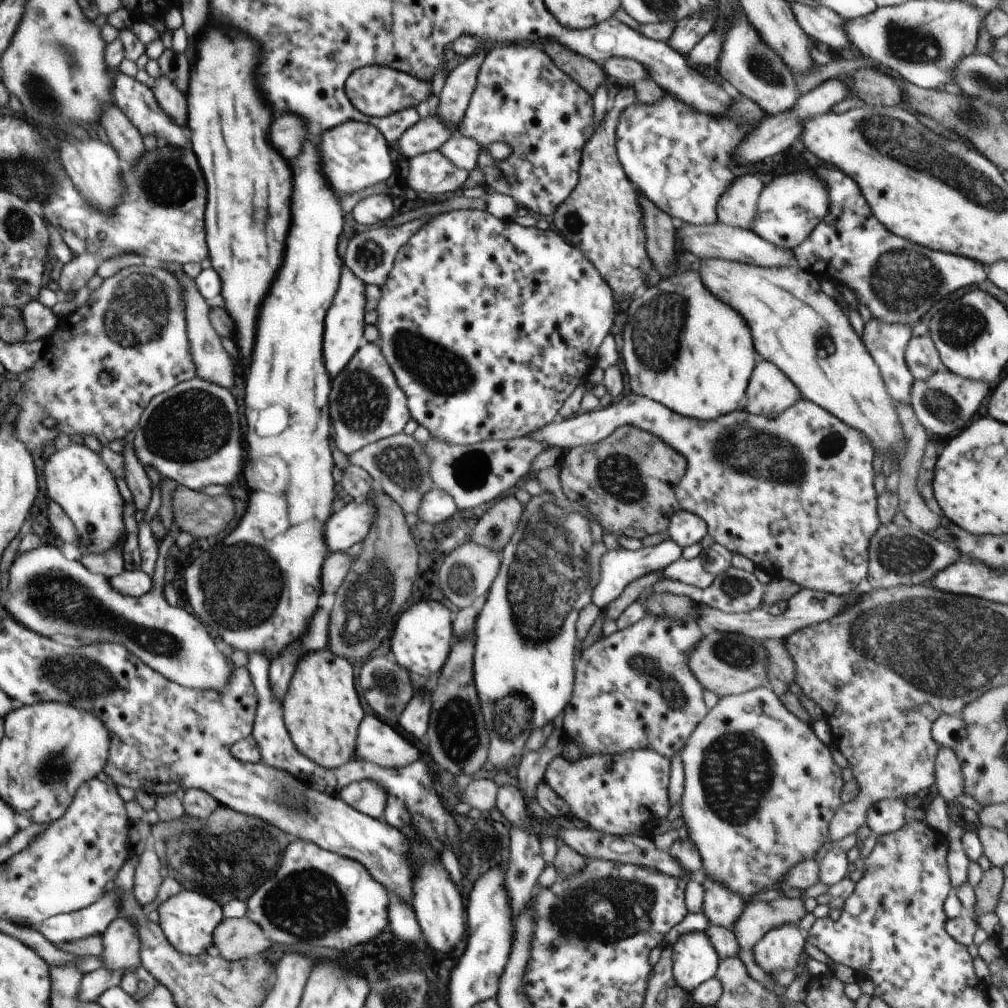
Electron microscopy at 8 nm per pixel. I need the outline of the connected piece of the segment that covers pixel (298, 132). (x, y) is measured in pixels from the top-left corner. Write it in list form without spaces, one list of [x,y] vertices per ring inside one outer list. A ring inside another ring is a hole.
[[[282,114],[272,124],[270,140],[286,160],[292,160],[296,158],[296,154],[300,154],[304,146],[306,122],[296,114]]]

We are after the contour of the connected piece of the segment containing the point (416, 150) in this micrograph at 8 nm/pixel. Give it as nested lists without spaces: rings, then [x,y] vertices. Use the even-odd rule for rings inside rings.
[[[436,115],[421,118],[398,138],[398,152],[409,161],[416,156],[439,151],[440,146],[443,146],[456,130],[457,128],[448,128]]]

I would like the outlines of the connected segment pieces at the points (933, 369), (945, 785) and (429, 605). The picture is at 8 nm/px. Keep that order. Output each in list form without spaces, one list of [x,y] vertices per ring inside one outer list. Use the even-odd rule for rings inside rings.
[[[930,336],[910,338],[904,350],[904,360],[915,380],[926,380],[944,368]]]
[[[939,746],[934,764],[934,780],[938,794],[944,797],[946,802],[952,802],[957,796],[963,795],[964,778],[953,748]]]
[[[418,602],[406,610],[398,619],[390,649],[399,666],[409,673],[416,673],[434,679],[439,675],[454,642],[454,628],[451,612],[440,602]]]

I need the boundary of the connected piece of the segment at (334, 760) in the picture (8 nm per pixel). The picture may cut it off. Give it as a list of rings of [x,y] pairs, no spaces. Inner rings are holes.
[[[328,650],[307,653],[298,661],[296,672],[282,698],[283,722],[300,754],[323,768],[336,769],[357,760],[356,736],[364,710],[354,684],[353,666]]]

